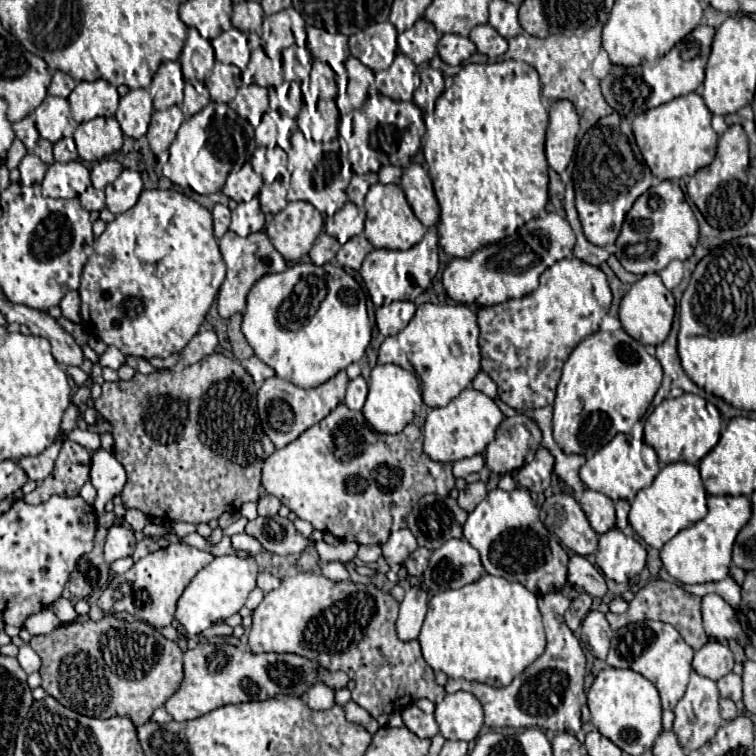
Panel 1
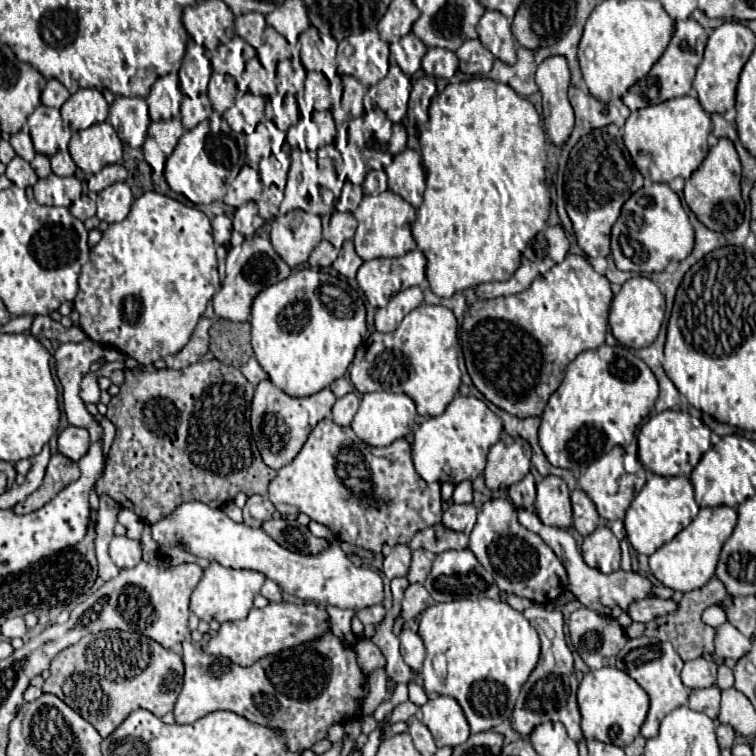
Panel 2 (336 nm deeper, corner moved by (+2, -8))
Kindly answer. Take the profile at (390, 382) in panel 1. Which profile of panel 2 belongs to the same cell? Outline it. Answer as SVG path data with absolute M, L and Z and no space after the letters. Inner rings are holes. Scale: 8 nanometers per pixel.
M366 393L360 401L360 409L354 415L352 429L360 441L370 447L386 447L392 441L406 437L416 425L416 407L408 395L394 395L394 393Z

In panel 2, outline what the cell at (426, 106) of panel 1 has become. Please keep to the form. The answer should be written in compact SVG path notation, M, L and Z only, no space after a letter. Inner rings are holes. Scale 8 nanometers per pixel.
M424 76L412 86L410 93L410 109L416 125L424 125L429 120L429 106L431 99L437 94L437 87L433 79Z

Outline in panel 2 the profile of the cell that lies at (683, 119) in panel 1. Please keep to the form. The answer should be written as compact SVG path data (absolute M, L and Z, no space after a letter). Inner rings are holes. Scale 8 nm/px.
M682 95L676 99L668 99L664 103L658 105L648 105L644 109L632 111L630 117L626 119L624 125L624 145L636 165L636 169L652 181L658 183L670 183L674 177L684 177L688 179L702 163L702 159L708 153L708 135L712 131L712 121L710 121L710 113L702 111L702 105L698 103L696 97L692 95Z

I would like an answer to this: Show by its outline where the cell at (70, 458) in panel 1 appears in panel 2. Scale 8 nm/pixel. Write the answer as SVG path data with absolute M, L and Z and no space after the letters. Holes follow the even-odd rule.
M62 453L52 455L50 463L46 467L42 485L32 495L28 495L22 503L16 503L12 507L12 511L16 515L26 515L26 513L32 513L32 511L44 507L50 499L54 499L54 495L58 495L58 491L62 491L64 487L74 483L78 479L78 475L80 475L80 471L74 461L66 459Z

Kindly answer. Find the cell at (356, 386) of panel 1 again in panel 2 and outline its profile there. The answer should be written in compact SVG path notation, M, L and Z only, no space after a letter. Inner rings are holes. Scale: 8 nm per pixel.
M348 393L340 399L336 399L334 407L332 407L332 417L334 417L334 423L338 425L350 425L356 411L358 411L358 405L360 405L360 399L356 393Z

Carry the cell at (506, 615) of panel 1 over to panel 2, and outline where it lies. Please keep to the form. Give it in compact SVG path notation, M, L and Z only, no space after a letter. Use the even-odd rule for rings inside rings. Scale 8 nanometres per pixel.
M456 599L450 603L436 603L428 607L418 621L418 635L426 645L426 659L422 667L422 687L426 693L450 695L462 707L470 729L488 731L510 719L514 703L522 685L528 681L540 657L540 639L530 621L504 601L494 599Z

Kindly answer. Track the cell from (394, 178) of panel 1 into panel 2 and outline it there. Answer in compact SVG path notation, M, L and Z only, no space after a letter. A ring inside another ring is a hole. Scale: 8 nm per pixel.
M370 171L366 175L366 181L364 181L364 193L366 195L378 195L386 189L388 189L388 185L386 185L386 173L384 171Z

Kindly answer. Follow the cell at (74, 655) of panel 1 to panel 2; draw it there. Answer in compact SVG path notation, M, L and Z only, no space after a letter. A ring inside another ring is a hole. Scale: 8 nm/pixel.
M100 631L82 637L76 645L68 647L52 661L50 677L44 681L42 691L58 695L68 707L72 707L88 723L92 723L102 737L106 737L126 719L126 715L130 715L138 707L148 709L156 717L164 717L166 713L170 713L182 689L182 675L184 675L182 657L172 653L170 649L164 649L160 643L138 633Z

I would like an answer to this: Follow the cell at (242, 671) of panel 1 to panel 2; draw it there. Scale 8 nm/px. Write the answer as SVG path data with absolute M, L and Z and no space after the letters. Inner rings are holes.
M330 631L320 639L298 645L296 651L286 649L264 657L264 669L262 661L240 667L224 657L206 655L192 643L184 643L184 665L184 685L174 707L176 723L194 723L218 709L234 711L252 723L280 731L292 753L326 739L330 725L346 723L360 715L362 699L368 693L356 651Z

